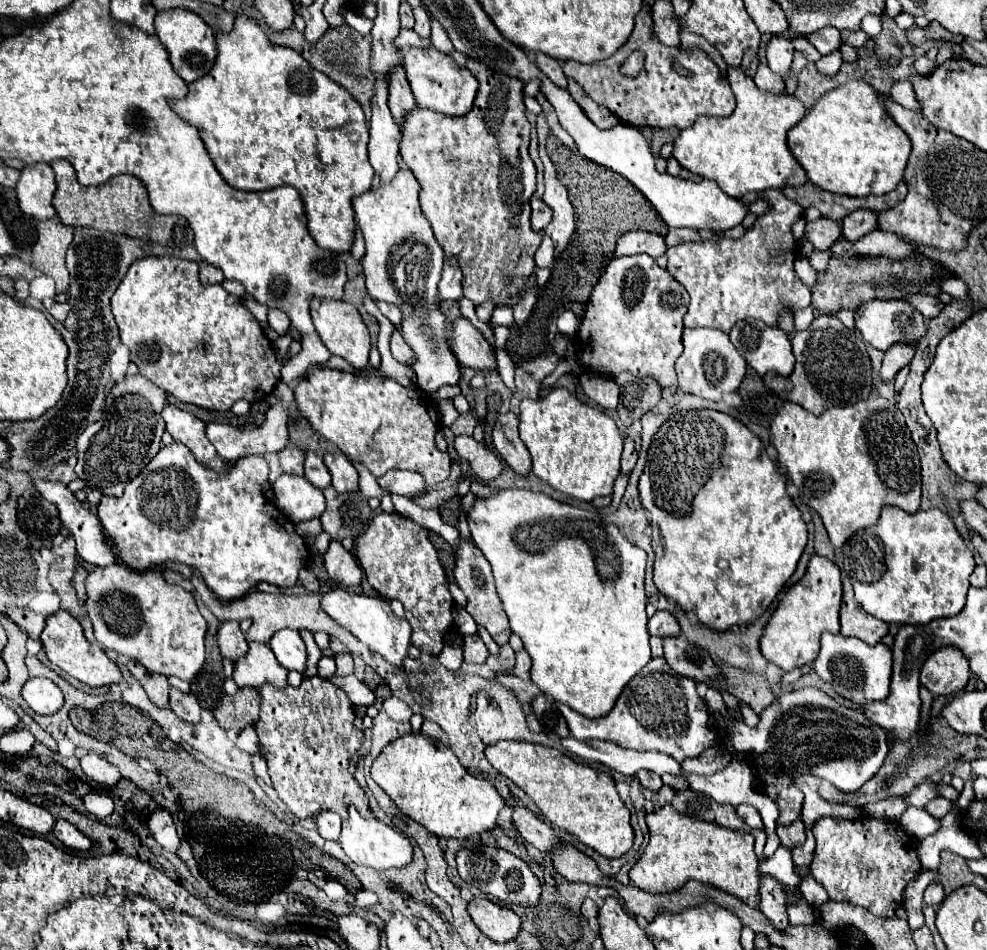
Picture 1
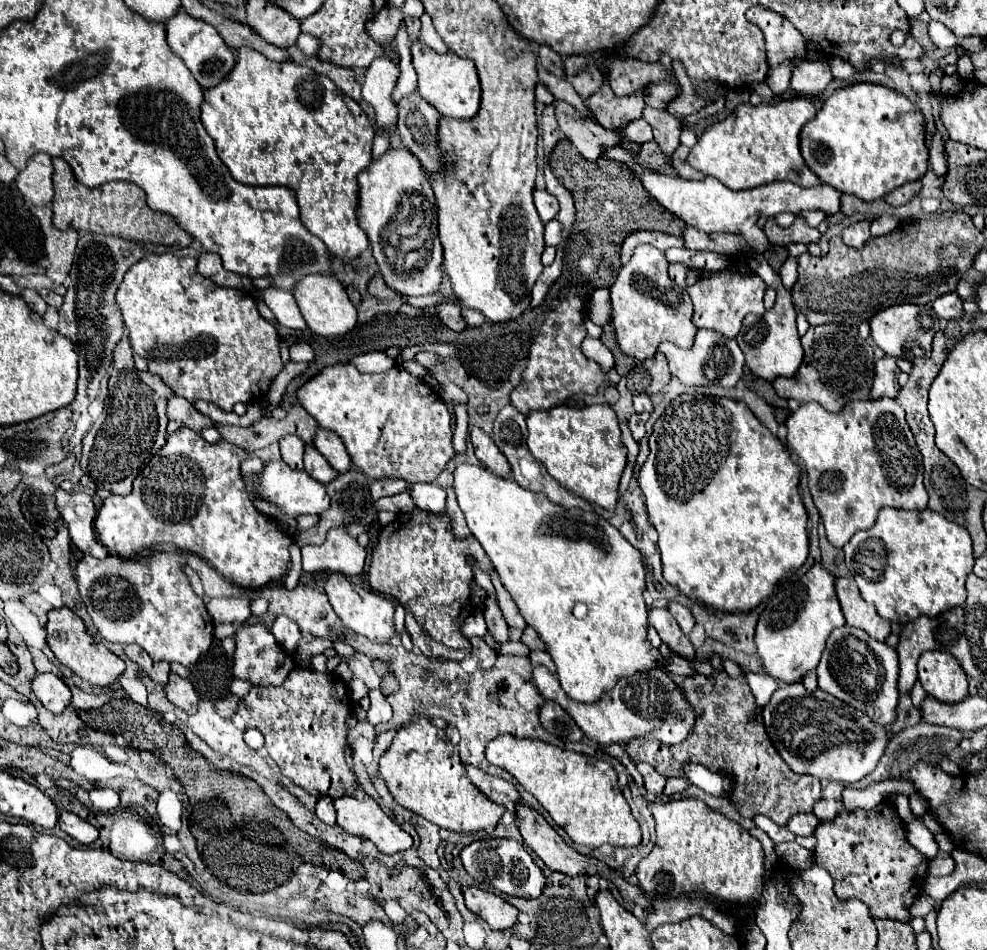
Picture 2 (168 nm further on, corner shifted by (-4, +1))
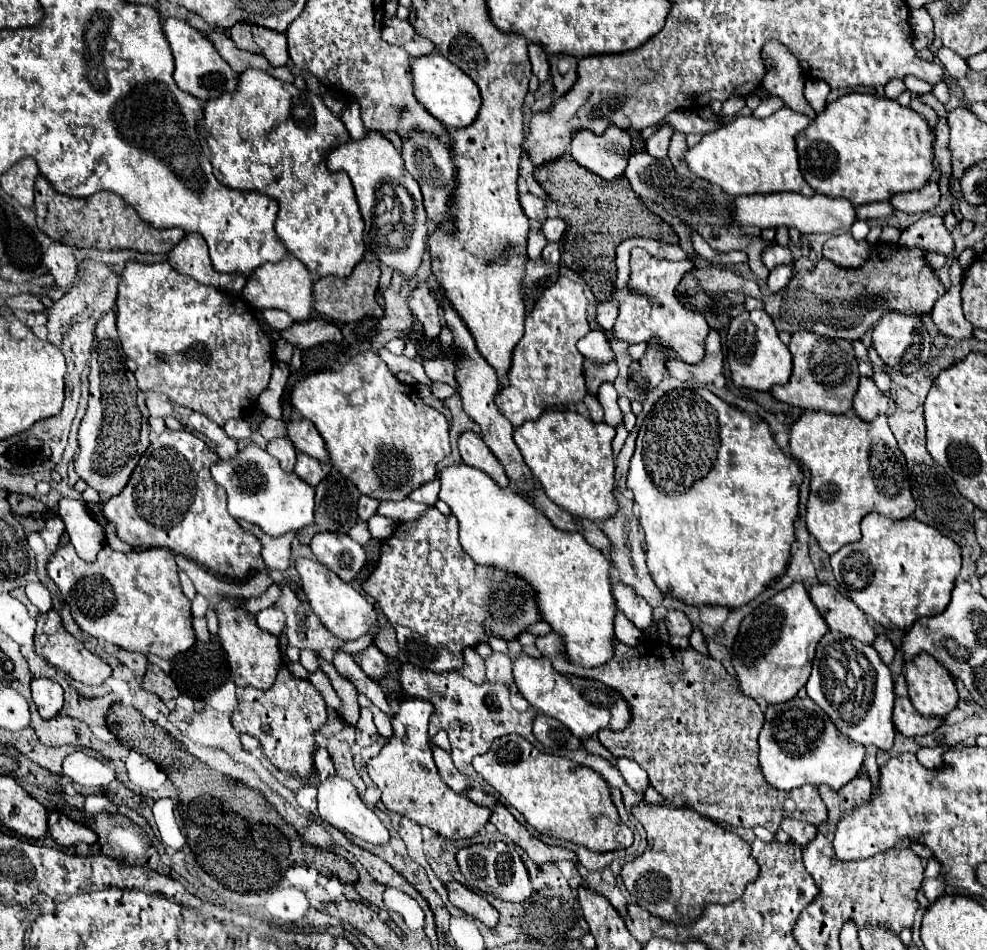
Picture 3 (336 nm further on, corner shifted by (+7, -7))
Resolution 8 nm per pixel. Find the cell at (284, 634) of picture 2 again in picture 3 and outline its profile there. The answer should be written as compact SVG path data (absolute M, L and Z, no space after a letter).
M267 607L257 615L257 625L259 625L259 629L279 637L285 627L285 615L275 607Z

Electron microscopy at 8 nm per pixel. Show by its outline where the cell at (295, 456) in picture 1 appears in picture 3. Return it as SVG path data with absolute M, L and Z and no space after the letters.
M287 437L271 439L269 445L267 445L267 453L273 455L275 459L279 459L283 471L293 471L293 465L295 465L295 447L293 447L293 443Z

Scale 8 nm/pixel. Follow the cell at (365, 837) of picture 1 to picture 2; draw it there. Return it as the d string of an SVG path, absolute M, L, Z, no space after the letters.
M366 793L338 797L338 799L334 799L334 809L336 809L336 823L344 831L370 839L382 853L398 853L398 851L406 851L412 847L412 837L382 811L382 807L378 805L376 799L372 799Z

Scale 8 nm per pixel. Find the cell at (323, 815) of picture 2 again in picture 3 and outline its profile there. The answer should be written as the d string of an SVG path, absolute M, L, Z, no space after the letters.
M305 785L299 793L297 793L297 803L307 811L307 813L317 813L317 787L313 785Z

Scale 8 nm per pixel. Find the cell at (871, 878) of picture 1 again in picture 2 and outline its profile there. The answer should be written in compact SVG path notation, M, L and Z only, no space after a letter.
M882 801L870 811L846 811L842 803L842 810L837 814L832 813L836 811L836 804L828 803L828 808L835 805L835 810L815 814L836 817L832 821L822 821L814 833L818 839L814 861L832 875L836 897L840 901L860 899L870 909L872 917L910 921L910 907L920 883L926 879L928 859L906 841L904 821L900 821L896 807Z

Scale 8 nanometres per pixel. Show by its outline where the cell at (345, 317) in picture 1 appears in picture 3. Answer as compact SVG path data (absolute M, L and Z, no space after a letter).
M291 257L281 263L261 265L251 277L247 277L247 283L243 289L243 299L255 309L269 309L269 307L281 309L287 315L291 315L295 323L305 323L313 315L317 315L315 297L313 297L313 283L315 281L313 281L309 269L299 259Z

